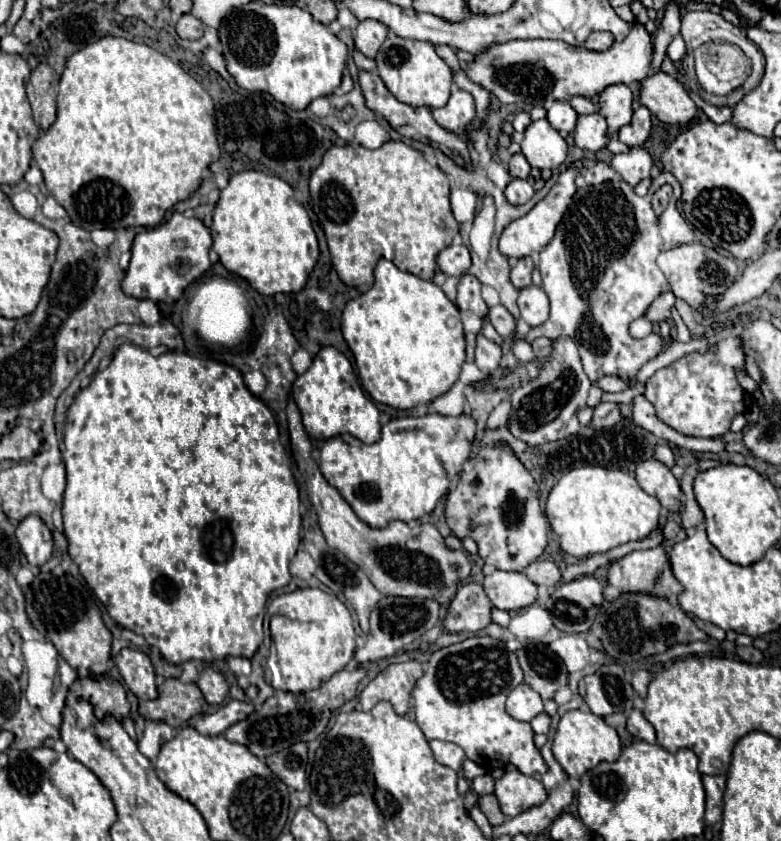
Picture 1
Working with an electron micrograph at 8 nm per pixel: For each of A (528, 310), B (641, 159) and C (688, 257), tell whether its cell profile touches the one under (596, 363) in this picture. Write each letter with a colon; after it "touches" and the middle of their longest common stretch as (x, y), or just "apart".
A: touches (549, 308)
B: touches (626, 181)
C: touches (663, 251)

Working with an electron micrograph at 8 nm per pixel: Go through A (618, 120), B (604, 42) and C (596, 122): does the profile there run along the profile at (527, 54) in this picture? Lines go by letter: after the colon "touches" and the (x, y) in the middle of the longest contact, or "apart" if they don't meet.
A: touches (613, 83)
B: touches (597, 51)
C: apart

